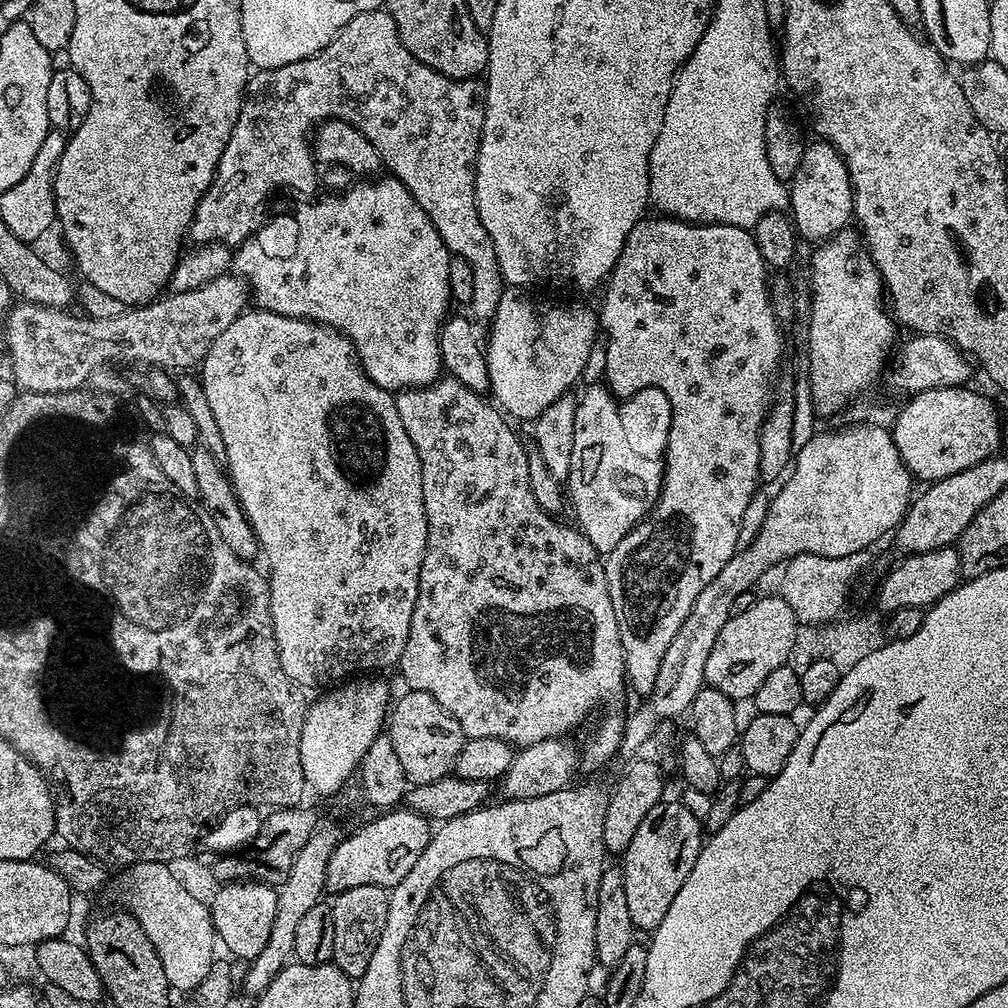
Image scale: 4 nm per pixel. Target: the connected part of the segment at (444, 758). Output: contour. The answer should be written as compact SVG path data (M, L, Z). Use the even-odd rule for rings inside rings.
M405 691L400 701L393 703L386 721L386 735L393 743L394 751L405 771L409 785L438 782L453 771L466 737L462 726L430 694Z

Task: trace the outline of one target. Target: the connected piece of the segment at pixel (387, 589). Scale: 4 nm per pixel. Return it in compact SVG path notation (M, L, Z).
M263 310L243 311L214 339L209 352L205 354L198 368L200 385L216 396L216 392L220 392L218 388L230 384L230 374L238 374L246 368L242 362L242 368L232 372L234 364L240 360L248 362L248 505L244 507L244 513L257 536L259 551L272 567L268 576L272 603L270 614L282 670L286 670L293 684L311 690L335 685L357 674L372 674L380 670L376 668L399 665L402 650L406 650L406 638L410 634L410 618L414 618L414 602L418 602L418 582L422 558L426 554L428 523L426 506L422 502L422 462L418 462L418 450L414 450L414 442L410 442L406 426L402 426L395 395L370 382L368 375L360 369L355 348L341 332L325 324L315 324L313 320L290 318Z

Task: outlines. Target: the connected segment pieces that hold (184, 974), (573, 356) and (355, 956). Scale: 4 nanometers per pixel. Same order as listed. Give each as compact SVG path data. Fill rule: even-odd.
M137 863L123 872L126 873L118 884L120 898L158 951L169 987L176 992L195 991L216 959L216 935L209 905L185 890L171 875L167 864Z
M505 287L488 336L486 332L490 396L513 421L534 422L550 402L569 395L572 387L577 387L586 358L590 358L590 346L598 338L598 316L593 309L551 304L532 296L531 291Z
M354 886L354 890L341 892L331 901L334 914L334 954L331 963L353 982L359 982L362 974L366 974L366 966L370 966L370 958L374 958L374 950L380 946L382 930L388 924L389 895L387 888Z

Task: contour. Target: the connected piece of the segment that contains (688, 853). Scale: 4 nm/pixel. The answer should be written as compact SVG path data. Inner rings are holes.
M665 798L642 818L628 849L622 854L622 867L626 878L626 903L630 910L633 929L640 928L645 934L662 926L662 918L670 911L678 890L682 890L690 870L702 847L702 822L686 810L679 800Z

